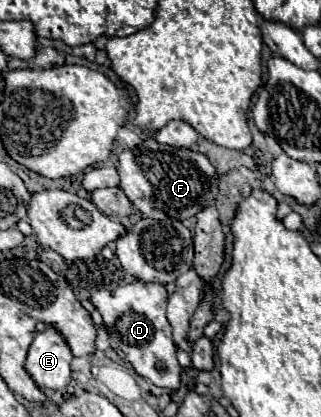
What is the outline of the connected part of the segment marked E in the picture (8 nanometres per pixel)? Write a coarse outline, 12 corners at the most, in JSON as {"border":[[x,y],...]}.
{"border":[[46,324],[30,344],[26,370],[42,390],[70,382],[72,352]]}

